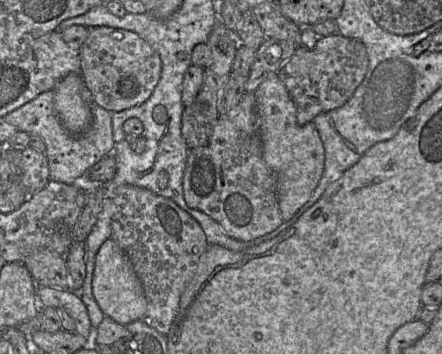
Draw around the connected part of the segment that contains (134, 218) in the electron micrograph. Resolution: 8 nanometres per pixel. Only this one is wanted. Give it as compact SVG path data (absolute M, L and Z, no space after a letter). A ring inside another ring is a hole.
M111 182L105 185L115 204L111 238L129 257L144 288L147 309L143 321L167 336L179 313L181 296L195 274L199 258L209 246L206 235L200 224L169 198L134 185L123 184L112 187Z

